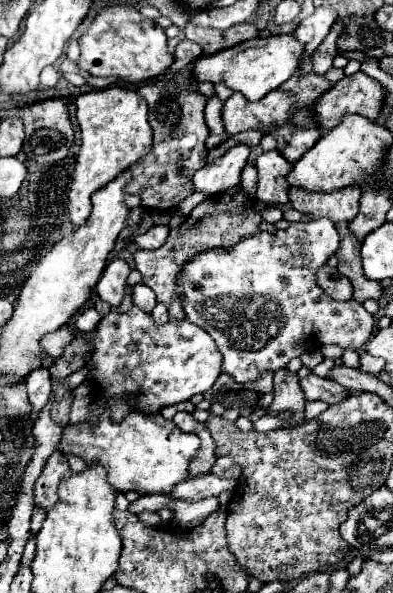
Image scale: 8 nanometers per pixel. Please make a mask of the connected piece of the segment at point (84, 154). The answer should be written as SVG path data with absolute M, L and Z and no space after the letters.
M111 86L103 90L91 90L79 94L75 104L77 122L81 128L81 148L69 190L69 218L75 226L81 226L91 214L91 194L149 152L151 126L147 122L147 102L129 88Z

